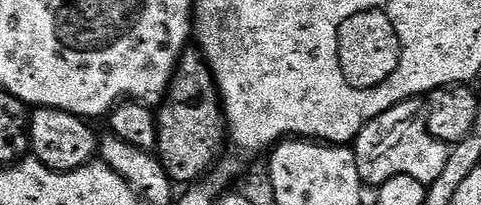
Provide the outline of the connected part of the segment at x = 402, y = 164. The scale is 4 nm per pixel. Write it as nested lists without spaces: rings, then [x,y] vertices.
[[[420,101],[400,102],[358,132],[351,149],[357,171],[366,187],[376,188],[395,176],[411,176],[411,180],[426,184],[439,180],[443,168],[447,168],[450,147],[444,142],[436,142],[431,136],[426,113],[426,107]]]

